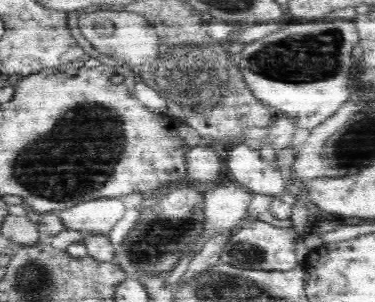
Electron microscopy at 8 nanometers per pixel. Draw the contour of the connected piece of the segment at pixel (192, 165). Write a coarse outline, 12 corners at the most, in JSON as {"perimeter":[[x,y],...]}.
{"perimeter":[[213,147],[187,153],[186,180],[217,187],[225,178]]}

